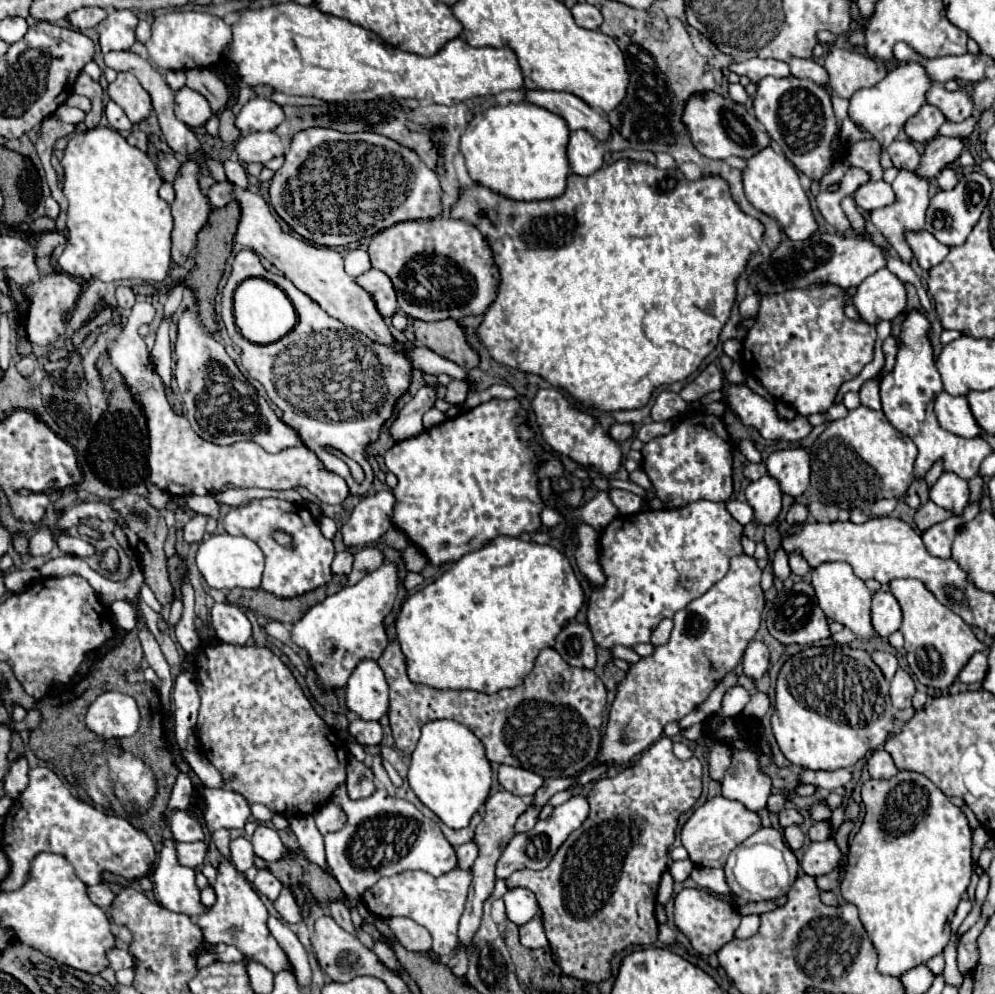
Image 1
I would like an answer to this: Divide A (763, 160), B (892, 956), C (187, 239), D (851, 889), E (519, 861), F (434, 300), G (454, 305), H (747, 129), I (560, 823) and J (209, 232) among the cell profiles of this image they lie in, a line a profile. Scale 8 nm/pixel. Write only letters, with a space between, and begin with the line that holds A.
A
B D
C
E I
F G
H
J

